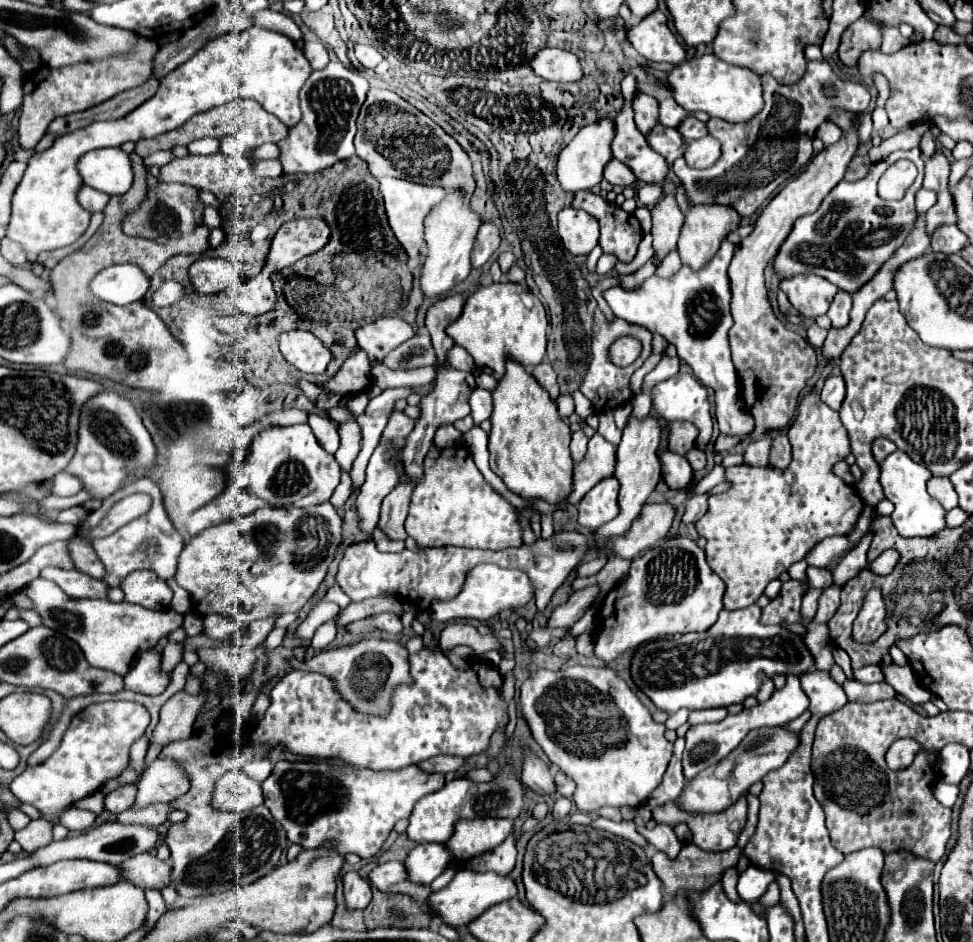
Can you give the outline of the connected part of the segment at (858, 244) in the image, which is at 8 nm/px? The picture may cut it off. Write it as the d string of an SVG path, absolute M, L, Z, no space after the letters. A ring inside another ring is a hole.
M921 149L909 151L895 151L887 159L873 163L869 173L859 181L841 181L821 203L821 207L805 217L799 217L789 233L789 237L781 243L775 259L773 269L779 279L791 279L793 275L813 273L819 275L839 289L853 293L857 291L875 271L891 257L891 253L903 245L911 223L915 221L917 213L913 207L915 191L921 187L923 181L923 157ZM897 159L909 159L915 163L919 175L915 179L915 187L909 187L909 197L903 201L883 201L877 195L877 181L885 173L889 165Z

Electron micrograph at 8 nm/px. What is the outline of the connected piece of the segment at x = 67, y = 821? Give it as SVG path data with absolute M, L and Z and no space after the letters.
M71 807L61 815L61 825L71 831L87 831L95 823L95 813L85 813L83 809Z

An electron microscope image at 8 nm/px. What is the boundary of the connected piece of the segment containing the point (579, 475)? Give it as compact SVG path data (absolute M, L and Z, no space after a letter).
M599 433L589 439L587 455L573 467L573 487L567 495L567 505L577 505L583 495L593 489L601 479L611 477L615 471L615 447Z

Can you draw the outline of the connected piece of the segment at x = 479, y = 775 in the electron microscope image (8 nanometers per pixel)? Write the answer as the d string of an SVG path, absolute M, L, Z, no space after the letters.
M473 769L467 773L467 779L475 781L475 783L491 783L495 777L487 769Z

